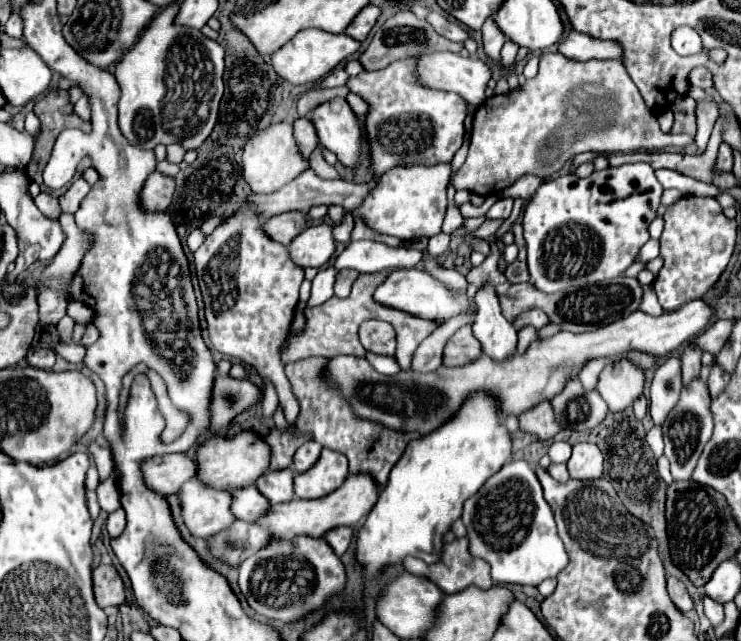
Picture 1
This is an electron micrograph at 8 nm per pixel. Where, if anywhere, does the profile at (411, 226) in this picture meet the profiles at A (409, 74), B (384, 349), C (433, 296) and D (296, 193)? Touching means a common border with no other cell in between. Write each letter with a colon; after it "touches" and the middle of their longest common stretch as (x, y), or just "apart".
A: touches (412, 166)
B: apart
C: apart
D: touches (366, 195)

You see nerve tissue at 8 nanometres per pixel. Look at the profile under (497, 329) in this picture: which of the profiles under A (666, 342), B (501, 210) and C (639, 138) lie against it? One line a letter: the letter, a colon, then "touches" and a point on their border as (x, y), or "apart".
A: touches (498, 361)
B: apart
C: apart

